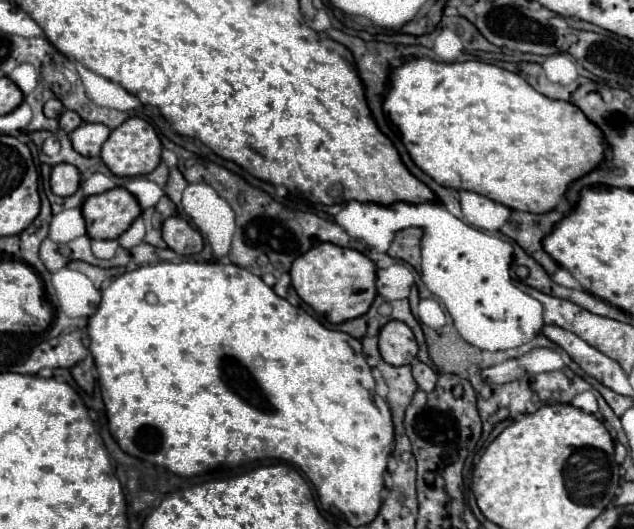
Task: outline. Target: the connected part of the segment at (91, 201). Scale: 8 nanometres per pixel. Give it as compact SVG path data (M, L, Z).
M111 188L111 190L103 192L103 194L89 196L85 200L85 204L83 204L87 234L91 238L119 238L139 214L141 214L141 206L139 206L137 198L125 188Z

